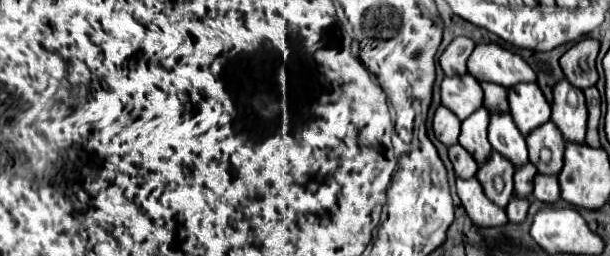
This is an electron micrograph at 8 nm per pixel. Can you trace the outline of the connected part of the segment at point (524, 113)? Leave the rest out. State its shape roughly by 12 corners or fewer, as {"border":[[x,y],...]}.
{"border":[[535,82],[507,90],[523,136],[545,124],[551,106]]}

